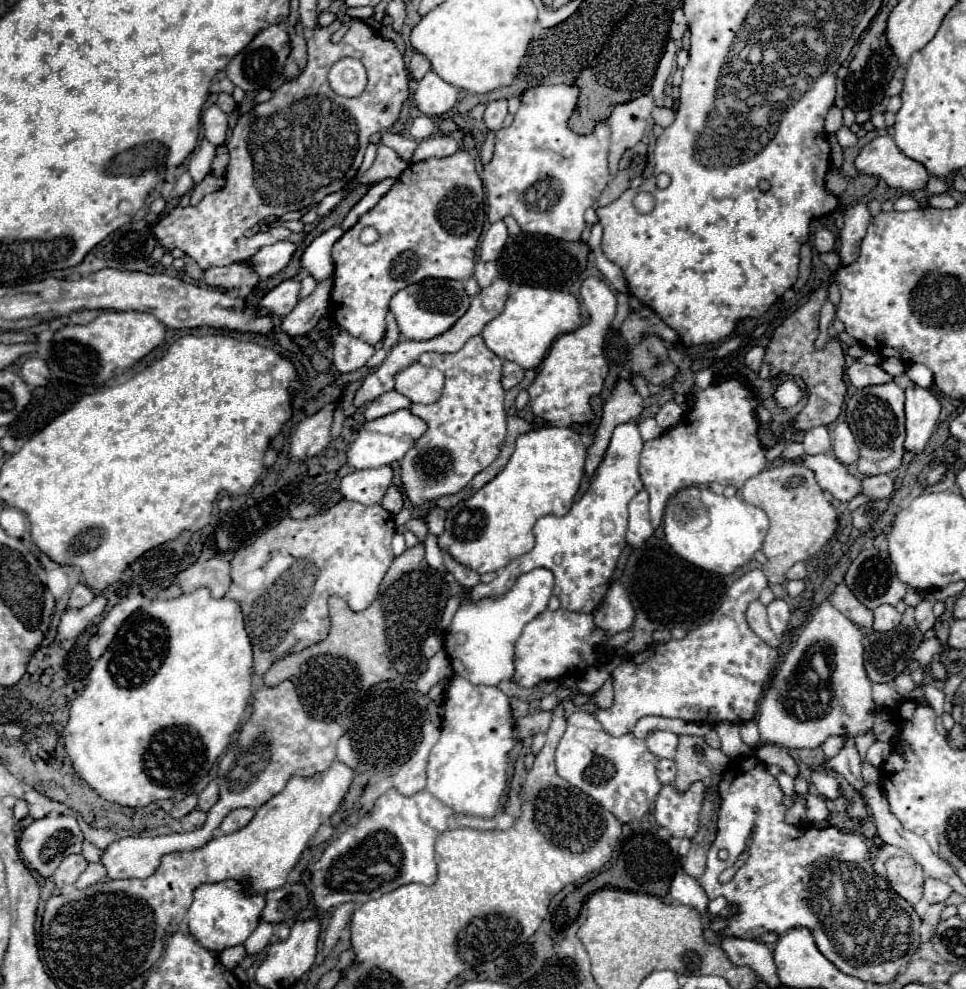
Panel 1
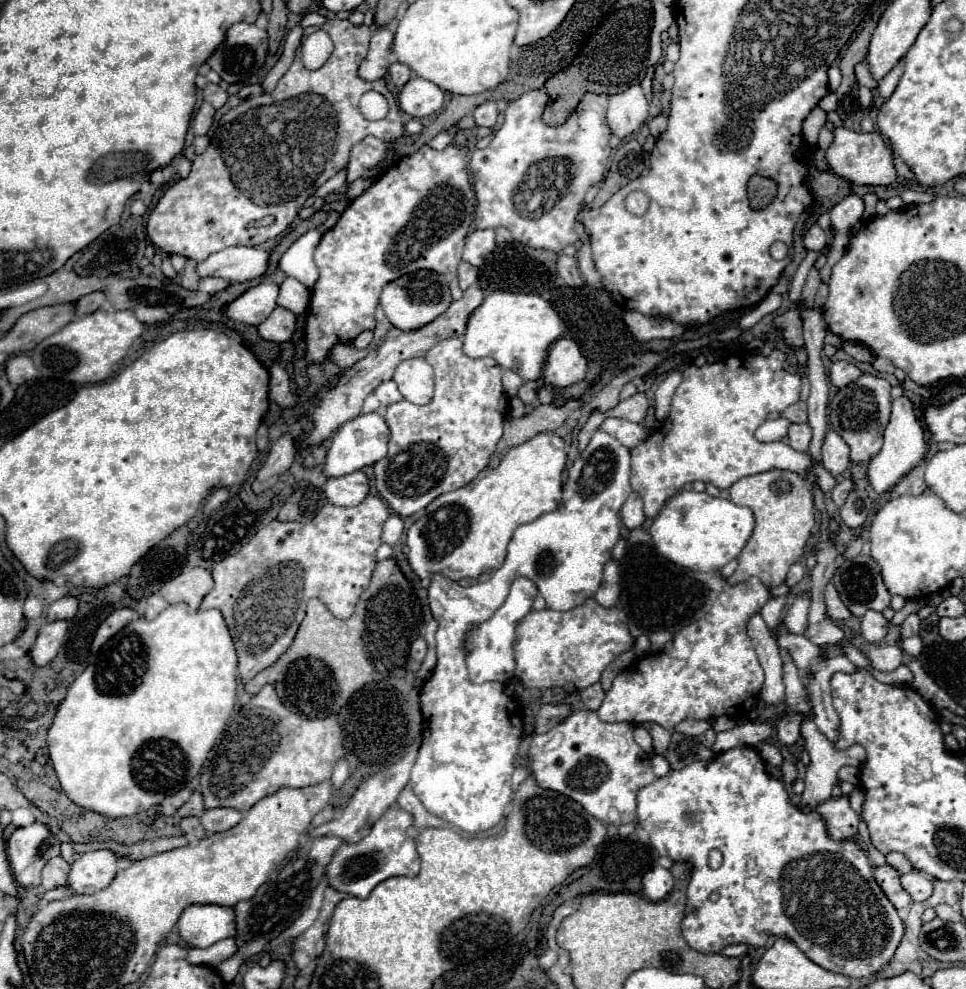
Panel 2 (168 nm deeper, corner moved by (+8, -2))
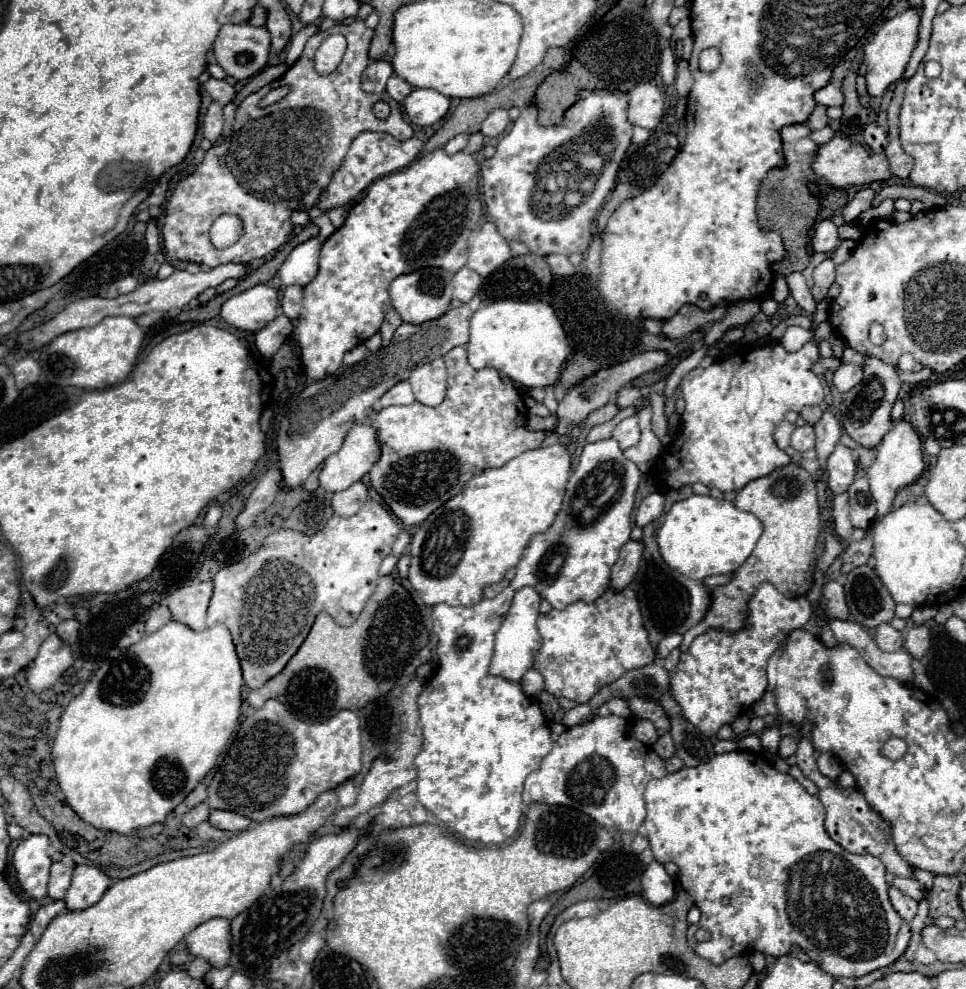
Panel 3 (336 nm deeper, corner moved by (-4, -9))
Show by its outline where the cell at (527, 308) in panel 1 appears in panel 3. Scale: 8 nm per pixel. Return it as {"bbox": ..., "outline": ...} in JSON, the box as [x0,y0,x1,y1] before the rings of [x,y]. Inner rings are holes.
{"bbox":[466,300,570,416],"outline":[[[500,300],[482,306],[470,318],[470,340],[466,344],[466,350],[468,362],[476,370],[494,368],[526,388],[544,388],[548,394],[544,404],[550,414],[556,416],[558,400],[554,396],[554,382],[558,380],[570,354],[570,344],[552,306],[544,302],[514,300]]]}

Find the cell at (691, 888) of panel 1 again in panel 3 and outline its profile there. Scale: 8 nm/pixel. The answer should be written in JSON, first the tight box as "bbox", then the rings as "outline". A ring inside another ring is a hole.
{"bbox":[642,862,674,906],"outline":[[[650,862],[646,868],[646,874],[642,874],[642,888],[646,888],[644,898],[652,906],[662,906],[672,900],[674,896],[674,882],[666,874],[664,866],[660,862]]]}

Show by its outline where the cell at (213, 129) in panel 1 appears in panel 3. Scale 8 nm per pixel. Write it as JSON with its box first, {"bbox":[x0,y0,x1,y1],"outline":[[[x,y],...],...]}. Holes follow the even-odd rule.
{"bbox":[202,102,224,142],"outline":[[[212,102],[208,106],[208,112],[206,112],[204,122],[202,122],[202,134],[204,134],[204,138],[208,138],[210,142],[216,142],[218,136],[222,134],[222,126],[224,126],[222,106],[218,102]]]}

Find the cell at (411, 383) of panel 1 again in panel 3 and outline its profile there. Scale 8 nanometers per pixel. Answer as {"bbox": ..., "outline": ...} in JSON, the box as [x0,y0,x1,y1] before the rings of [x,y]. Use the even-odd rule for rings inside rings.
{"bbox":[410,358,446,406],"outline":[[[436,358],[412,370],[410,386],[418,402],[426,406],[438,406],[446,394],[446,366],[444,358]]]}

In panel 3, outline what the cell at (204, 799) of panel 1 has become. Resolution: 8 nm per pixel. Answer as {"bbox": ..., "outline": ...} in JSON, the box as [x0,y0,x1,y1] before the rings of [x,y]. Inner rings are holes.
{"bbox":[182,802,210,828],"outline":[[[202,802],[200,806],[192,808],[190,812],[186,812],[186,814],[182,816],[182,824],[184,824],[184,826],[188,826],[188,828],[196,828],[198,824],[206,822],[206,820],[208,820],[208,816],[210,816],[210,808],[208,808],[208,804],[206,804],[206,802]]]}

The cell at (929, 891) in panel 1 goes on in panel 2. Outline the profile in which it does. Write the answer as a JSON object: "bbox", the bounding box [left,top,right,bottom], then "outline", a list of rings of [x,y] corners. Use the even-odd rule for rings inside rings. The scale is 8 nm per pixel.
{"bbox":[902,871,934,901],"outline":[[[910,871],[902,875],[902,887],[910,893],[912,901],[926,901],[934,893],[934,879],[924,871]]]}

